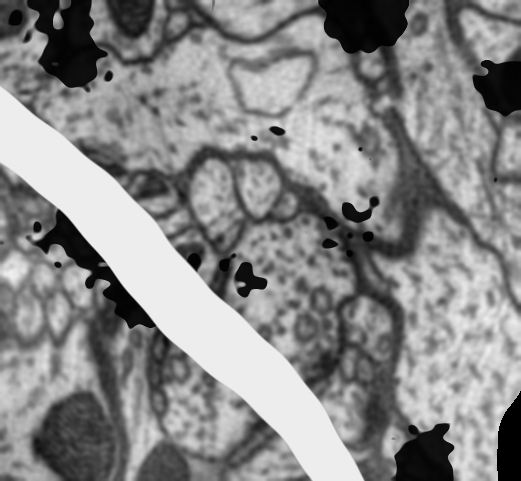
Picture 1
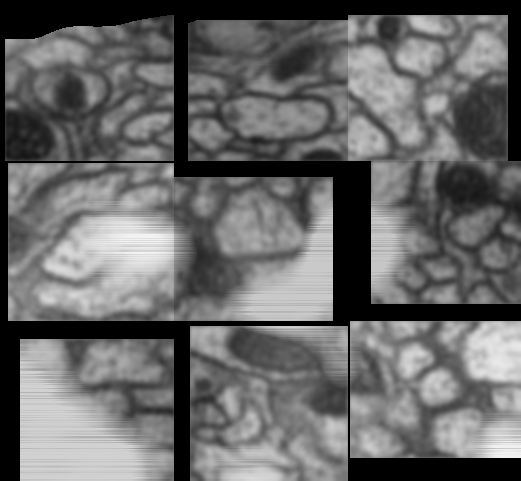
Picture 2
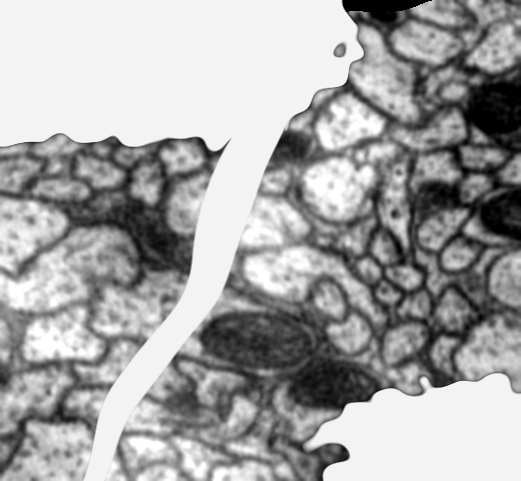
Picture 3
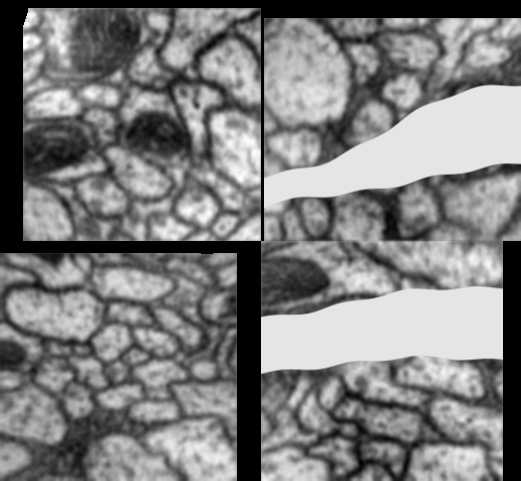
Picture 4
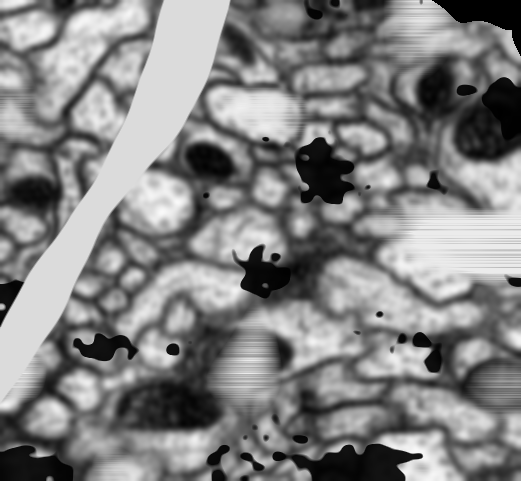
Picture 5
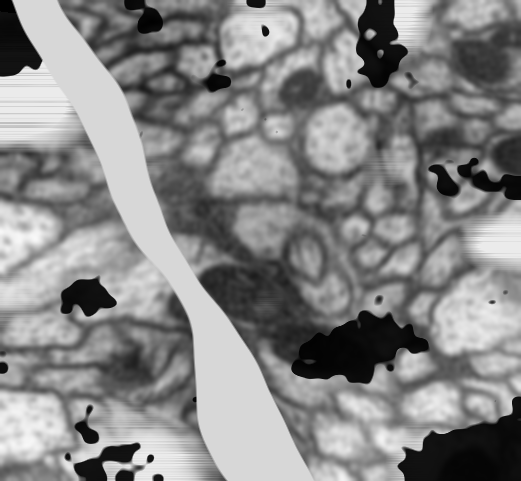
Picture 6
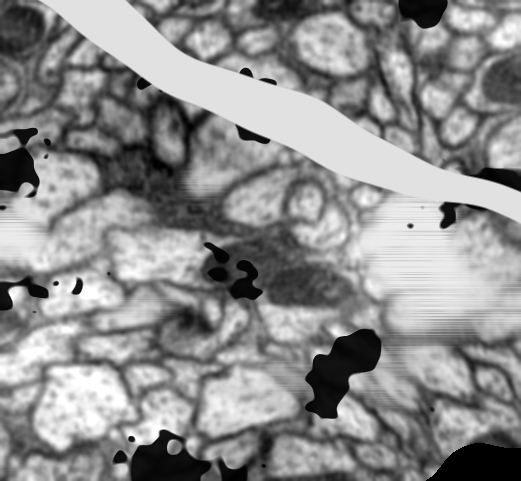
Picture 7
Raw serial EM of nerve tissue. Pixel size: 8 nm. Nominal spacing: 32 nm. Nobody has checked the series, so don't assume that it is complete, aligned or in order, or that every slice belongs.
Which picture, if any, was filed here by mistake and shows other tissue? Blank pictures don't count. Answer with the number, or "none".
1

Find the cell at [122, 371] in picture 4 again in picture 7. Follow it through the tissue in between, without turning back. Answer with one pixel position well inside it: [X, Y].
[120, 84]

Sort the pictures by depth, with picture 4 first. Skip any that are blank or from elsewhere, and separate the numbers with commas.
4, 2, 5, 3, 6, 7

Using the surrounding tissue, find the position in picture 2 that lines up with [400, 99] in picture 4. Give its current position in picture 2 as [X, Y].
[418, 367]

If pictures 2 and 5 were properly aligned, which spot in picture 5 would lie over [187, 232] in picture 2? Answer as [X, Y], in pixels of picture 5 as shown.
[311, 248]

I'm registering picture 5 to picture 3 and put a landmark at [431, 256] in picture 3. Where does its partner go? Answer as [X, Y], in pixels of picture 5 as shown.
[28, 248]

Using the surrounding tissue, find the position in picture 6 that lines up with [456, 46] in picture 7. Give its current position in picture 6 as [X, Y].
[459, 126]

